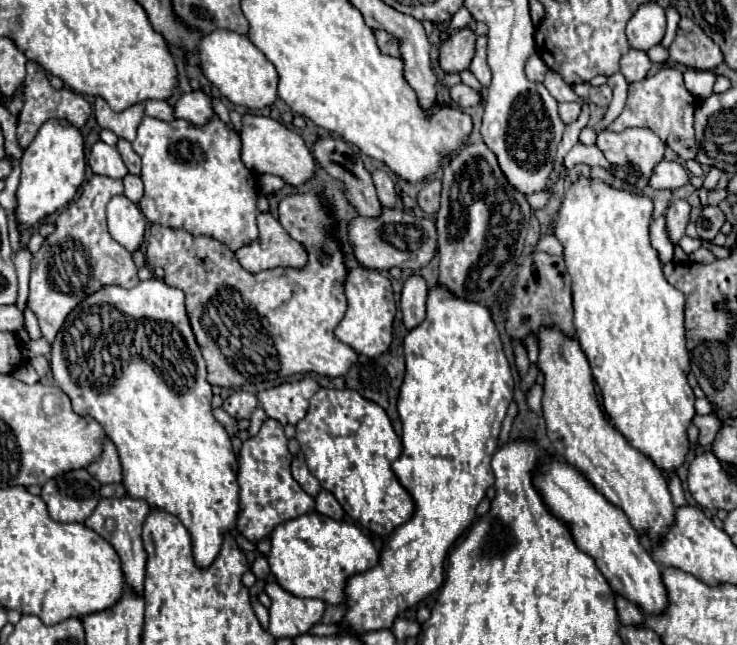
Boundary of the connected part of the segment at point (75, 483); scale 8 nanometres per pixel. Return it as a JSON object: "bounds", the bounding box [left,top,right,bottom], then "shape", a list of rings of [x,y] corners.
{"bounds":[40,470,100,522],"shape":[[[70,470],[48,480],[40,498],[46,502],[50,518],[58,522],[84,522],[100,500],[100,482],[86,470]]]}

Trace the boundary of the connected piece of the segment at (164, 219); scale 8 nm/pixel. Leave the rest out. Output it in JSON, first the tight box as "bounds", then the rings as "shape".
{"bounds":[132,116,258,252],"shape":[[[144,116],[138,126],[138,136],[132,148],[142,158],[142,180],[144,196],[138,202],[148,222],[162,224],[176,230],[188,230],[194,236],[210,236],[226,244],[232,252],[254,242],[258,238],[256,226],[256,178],[240,160],[240,136],[230,130],[218,116],[212,116],[206,124],[198,126],[188,120],[162,122]]]}

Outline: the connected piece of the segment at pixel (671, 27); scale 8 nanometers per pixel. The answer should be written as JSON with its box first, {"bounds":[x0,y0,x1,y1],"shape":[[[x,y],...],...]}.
{"bounds":[660,6,680,48],"shape":[[[670,6],[670,8],[666,10],[666,21],[666,32],[664,34],[664,38],[662,38],[662,42],[660,42],[660,46],[669,48],[676,35],[676,30],[678,30],[678,22],[680,22],[680,14],[676,12],[676,8],[674,8],[674,6]]]}

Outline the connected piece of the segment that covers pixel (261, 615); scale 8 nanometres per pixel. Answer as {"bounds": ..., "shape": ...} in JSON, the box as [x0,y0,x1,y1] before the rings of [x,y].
{"bounds":[251,596,269,628],"shape":[[[251,596],[251,604],[256,614],[256,617],[258,618],[262,627],[268,628],[268,625],[269,625],[268,609],[259,602],[257,597],[254,597],[254,596]]]}

